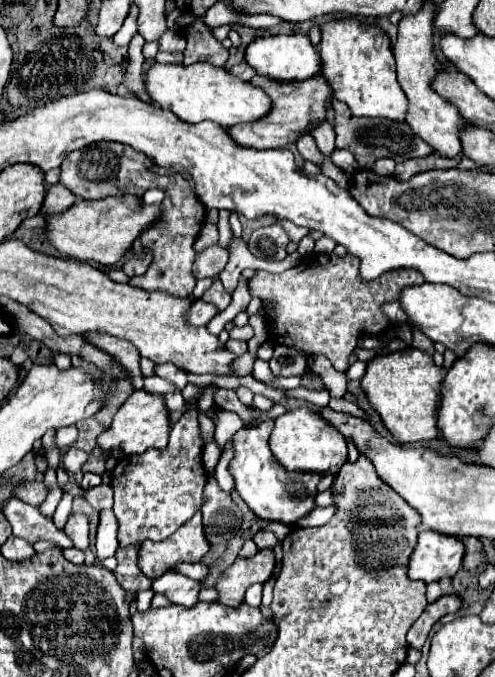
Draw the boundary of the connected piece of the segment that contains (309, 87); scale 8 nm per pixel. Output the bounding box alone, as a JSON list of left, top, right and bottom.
[227,76,333,148]

